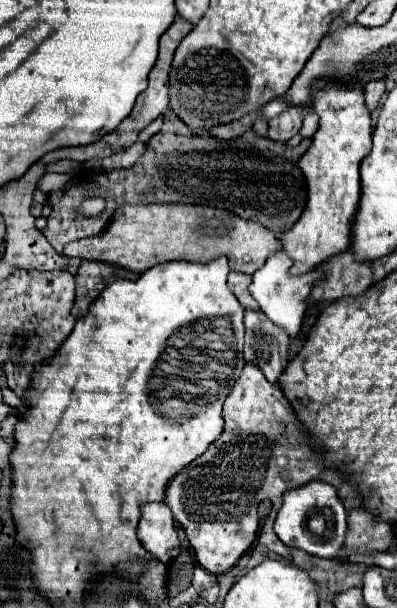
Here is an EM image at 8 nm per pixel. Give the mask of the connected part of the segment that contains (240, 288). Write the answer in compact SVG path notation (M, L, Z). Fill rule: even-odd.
M235 271L229 273L229 289L235 293L235 297L239 299L239 303L245 307L245 309L251 309L251 311L259 311L259 305L255 303L255 299L251 297L249 293L249 285L251 285L251 277L247 275L239 275Z

